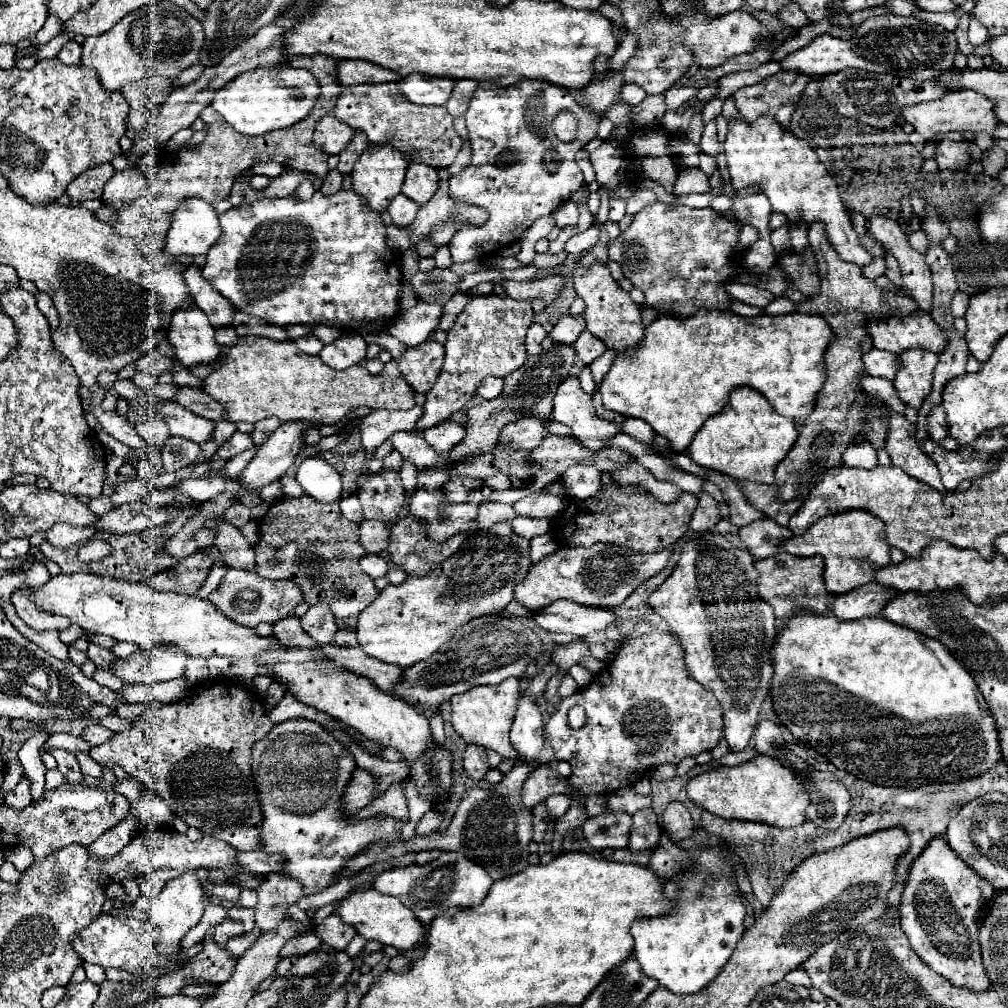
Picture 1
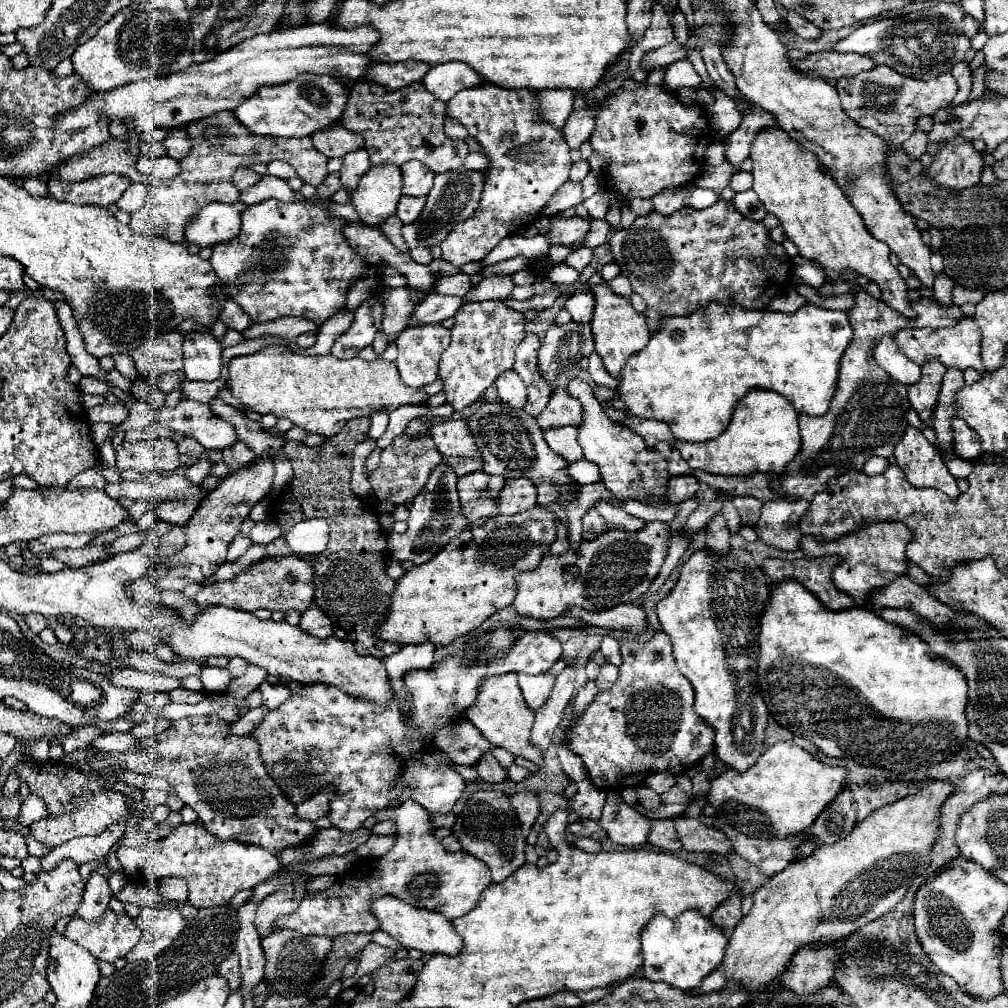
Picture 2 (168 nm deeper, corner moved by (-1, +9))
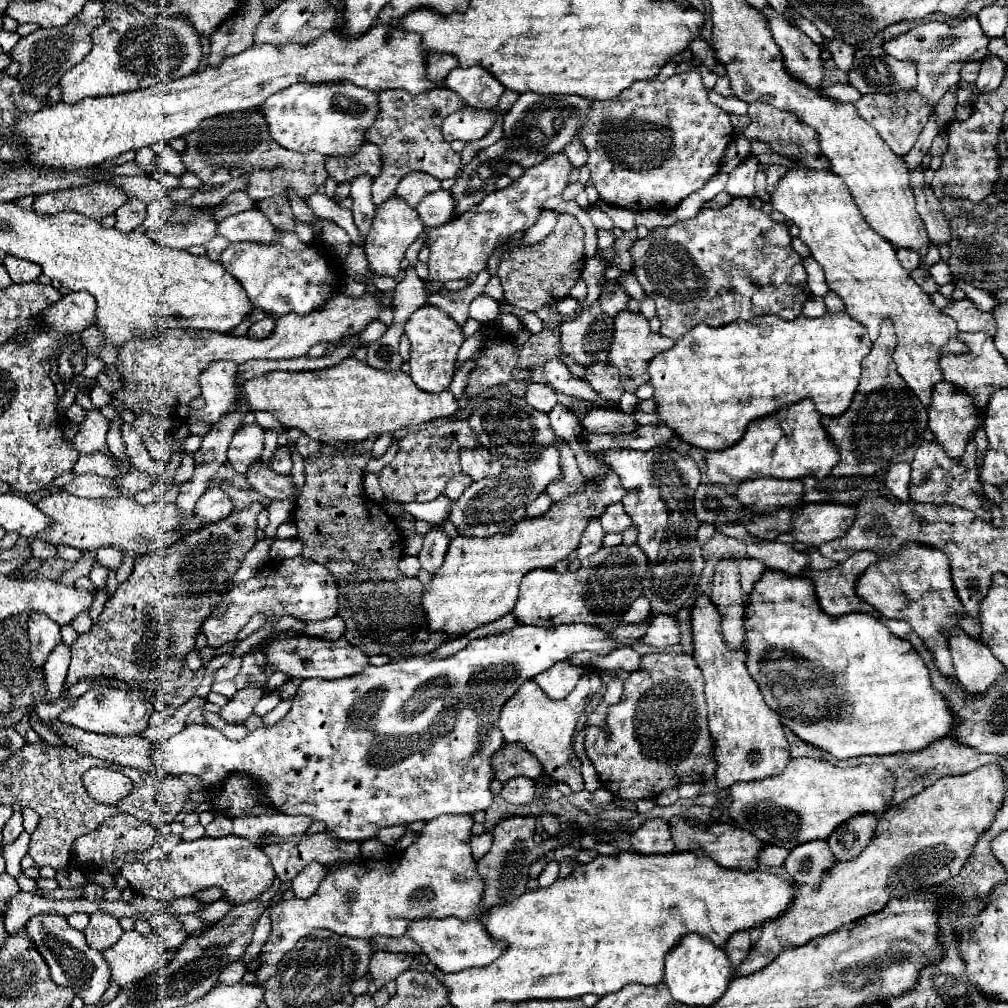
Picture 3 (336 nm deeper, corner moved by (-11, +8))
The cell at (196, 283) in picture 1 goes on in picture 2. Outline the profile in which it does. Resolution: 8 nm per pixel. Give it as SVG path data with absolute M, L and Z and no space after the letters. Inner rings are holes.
M224 297L222 299L222 313L220 313L220 321L224 321L230 329L236 331L246 331L252 325L252 319L248 319L248 315L242 311L240 305L236 305L232 299Z

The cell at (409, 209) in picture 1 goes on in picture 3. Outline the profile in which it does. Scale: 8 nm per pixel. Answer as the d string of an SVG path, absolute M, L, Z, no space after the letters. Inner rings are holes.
M436 190L416 206L416 212L424 226L434 228L434 226L442 226L444 222L448 222L448 218L454 212L454 206L456 204L448 190Z

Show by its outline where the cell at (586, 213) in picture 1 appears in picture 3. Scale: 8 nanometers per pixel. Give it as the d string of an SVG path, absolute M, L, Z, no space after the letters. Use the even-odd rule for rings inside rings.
M560 214L556 228L548 234L546 240L534 246L520 246L502 256L498 276L504 288L504 298L524 308L526 312L534 312L542 304L558 302L560 298L570 294L570 288L582 274L584 264L584 228L578 224L576 216Z

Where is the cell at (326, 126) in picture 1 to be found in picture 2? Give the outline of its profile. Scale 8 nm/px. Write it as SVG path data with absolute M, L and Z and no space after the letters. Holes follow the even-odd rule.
M336 123L330 131L318 131L312 137L312 143L326 157L344 157L348 155L348 151L356 151L364 147L362 135L344 129L340 123Z

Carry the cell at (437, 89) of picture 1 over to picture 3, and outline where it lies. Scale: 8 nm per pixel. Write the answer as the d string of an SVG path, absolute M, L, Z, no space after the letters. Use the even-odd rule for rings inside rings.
M478 66L454 68L446 76L444 86L454 90L470 106L478 106L478 108L494 108L502 92L506 90L494 76L490 76L490 72Z

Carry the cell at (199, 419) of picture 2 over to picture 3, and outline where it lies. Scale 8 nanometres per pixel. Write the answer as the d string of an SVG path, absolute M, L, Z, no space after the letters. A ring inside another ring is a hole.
M258 424L242 426L236 430L230 448L228 462L236 468L236 472L246 474L246 468L262 456L264 450L264 430Z

